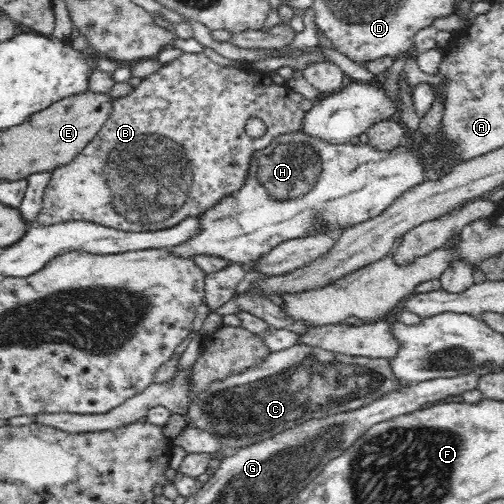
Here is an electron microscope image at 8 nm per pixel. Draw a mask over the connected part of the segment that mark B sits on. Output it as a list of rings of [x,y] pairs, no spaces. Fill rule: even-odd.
[[[184,53],[180,58],[175,58],[170,63],[164,64],[157,74],[152,74],[142,80],[132,94],[116,99],[114,112],[110,114],[110,118],[103,124],[96,137],[74,157],[74,160],[53,170],[44,191],[43,206],[37,215],[36,224],[48,226],[64,222],[87,221],[124,232],[154,232],[176,226],[182,220],[188,219],[188,216],[202,215],[216,206],[223,198],[239,191],[245,185],[251,167],[251,158],[256,152],[270,146],[278,136],[286,136],[300,131],[306,112],[311,110],[312,106],[314,106],[314,102],[297,94],[294,90],[290,90],[286,85],[274,84],[274,80],[262,71],[247,71],[233,66],[220,65],[210,60],[204,53]],[[251,117],[262,118],[266,122],[268,132],[264,138],[252,140],[244,131],[247,119]]]

